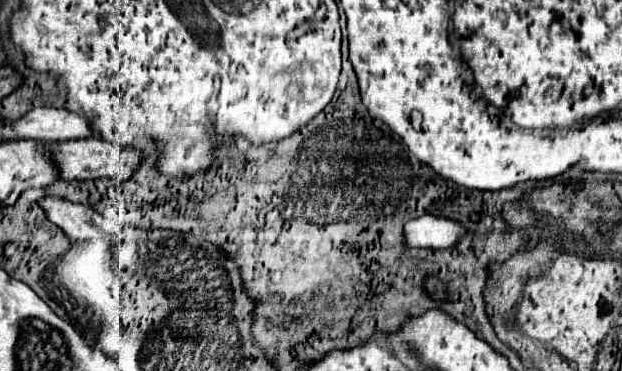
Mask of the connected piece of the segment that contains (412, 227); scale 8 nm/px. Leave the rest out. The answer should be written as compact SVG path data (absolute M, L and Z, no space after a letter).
M425 214L405 224L405 240L411 248L449 248L465 236L465 228L453 220Z

